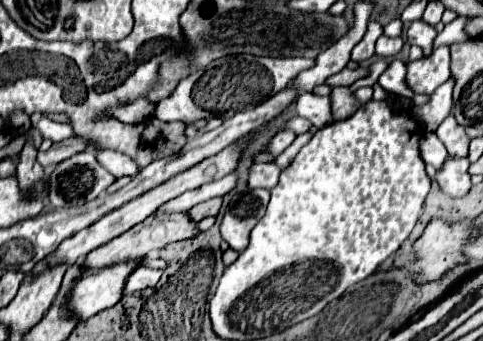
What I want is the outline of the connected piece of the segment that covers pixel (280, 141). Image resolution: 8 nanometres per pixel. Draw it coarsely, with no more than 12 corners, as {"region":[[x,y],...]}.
{"region":[[291,129],[281,131],[269,143],[271,155],[281,155],[297,137]]}

